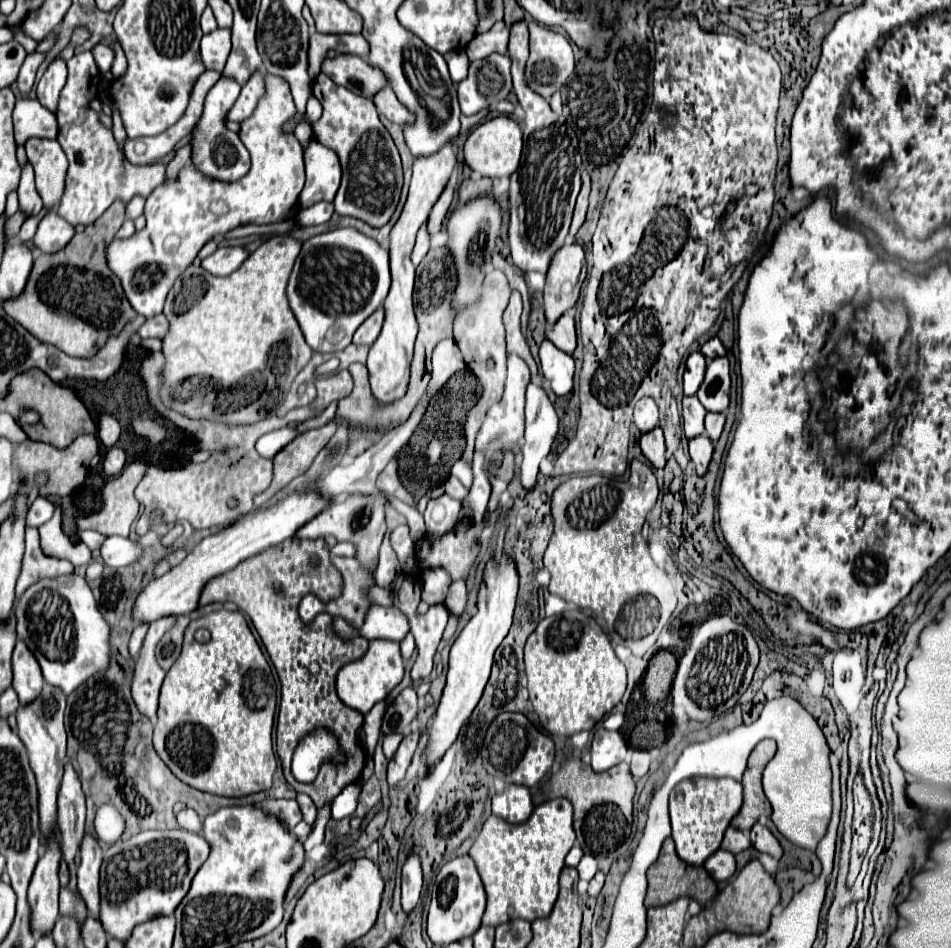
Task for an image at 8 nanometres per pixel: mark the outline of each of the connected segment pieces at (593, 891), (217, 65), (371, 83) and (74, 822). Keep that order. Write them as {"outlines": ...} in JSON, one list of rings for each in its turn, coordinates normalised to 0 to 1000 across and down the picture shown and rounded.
{"outlines":[[[[629,919],[619,931],[618,943],[621,943],[623,946],[628,946],[634,937],[636,925],[635,921]]],[[[232,30],[213,38],[213,42],[211,42],[211,61],[213,61],[213,68],[216,68],[218,74],[234,76],[237,63],[239,63],[241,53],[243,53],[241,38],[243,38],[243,32],[232,32]]],[[[352,57],[350,61],[342,59],[338,76],[342,80],[348,80],[354,89],[384,103],[392,103],[396,95],[407,89],[403,76],[388,70],[382,61],[373,57]]],[[[70,802],[68,806],[68,816],[64,823],[62,831],[62,859],[60,859],[60,871],[64,878],[64,897],[66,905],[73,911],[75,918],[75,930],[73,939],[81,939],[81,926],[79,926],[79,903],[81,895],[87,882],[87,871],[89,871],[89,835],[85,831],[85,823],[77,806]]]]}

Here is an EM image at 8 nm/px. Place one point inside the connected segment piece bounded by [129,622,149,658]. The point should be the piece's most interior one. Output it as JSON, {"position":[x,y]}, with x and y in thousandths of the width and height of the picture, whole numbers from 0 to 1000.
{"position":[148,664]}

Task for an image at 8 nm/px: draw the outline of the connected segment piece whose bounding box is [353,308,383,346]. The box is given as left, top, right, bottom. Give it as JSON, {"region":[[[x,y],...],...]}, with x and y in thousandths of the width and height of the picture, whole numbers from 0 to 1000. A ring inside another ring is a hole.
{"region":[[[403,325],[392,329],[392,333],[388,333],[380,342],[380,346],[375,346],[375,350],[371,354],[371,363],[386,363],[386,365],[390,365],[396,359],[399,350],[401,350],[401,342],[403,342]]]}

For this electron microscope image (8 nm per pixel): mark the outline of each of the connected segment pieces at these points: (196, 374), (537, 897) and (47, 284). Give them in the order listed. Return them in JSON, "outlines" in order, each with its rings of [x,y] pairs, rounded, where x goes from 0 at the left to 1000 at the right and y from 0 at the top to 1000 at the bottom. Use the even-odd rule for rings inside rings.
{"outlines":[[[[287,249],[264,266],[256,281],[241,291],[224,291],[216,287],[209,297],[188,295],[188,306],[178,308],[171,327],[180,342],[178,354],[174,354],[171,361],[171,373],[176,380],[174,407],[169,409],[171,424],[197,439],[241,447],[266,447],[291,432],[298,424],[298,416],[329,376],[302,316],[302,295],[314,266],[314,253],[306,249]]],[[[584,842],[565,850],[558,863],[550,869],[535,869],[529,863],[514,861],[493,897],[512,941],[508,975],[531,975],[535,970],[535,956],[542,958],[539,968],[556,973],[577,966],[588,943],[588,920],[594,914],[592,907],[603,888],[603,852],[594,842]]],[[[123,211],[102,232],[102,245],[91,238],[89,245],[79,247],[64,266],[41,268],[26,312],[22,312],[22,316],[9,316],[9,321],[3,323],[5,329],[39,359],[56,363],[70,376],[98,378],[117,354],[127,352],[127,348],[144,335],[144,329],[127,304],[127,295],[117,287],[110,272],[110,262],[119,255],[129,232],[131,213]]]]}

